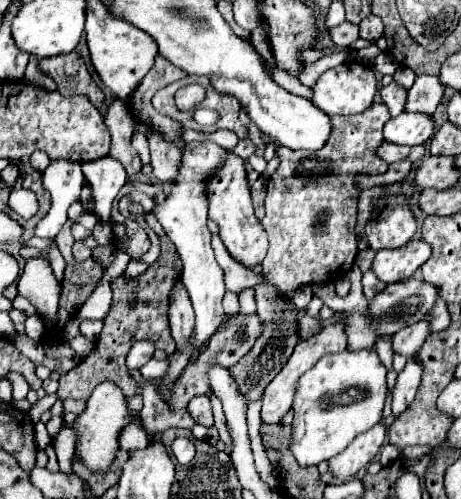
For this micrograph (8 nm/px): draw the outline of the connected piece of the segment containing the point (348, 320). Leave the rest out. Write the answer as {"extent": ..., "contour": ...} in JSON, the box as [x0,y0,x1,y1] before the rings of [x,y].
{"extent":[328,278,438,350],"contour":[[[410,278],[410,280],[404,280],[404,282],[388,284],[382,292],[378,292],[370,300],[366,312],[344,312],[340,316],[332,316],[328,320],[328,324],[344,324],[344,332],[346,332],[346,338],[348,338],[346,350],[374,348],[374,344],[380,336],[392,336],[398,330],[420,322],[426,316],[426,312],[432,308],[436,298],[438,298],[438,290],[432,284],[426,284],[424,280]]]}

